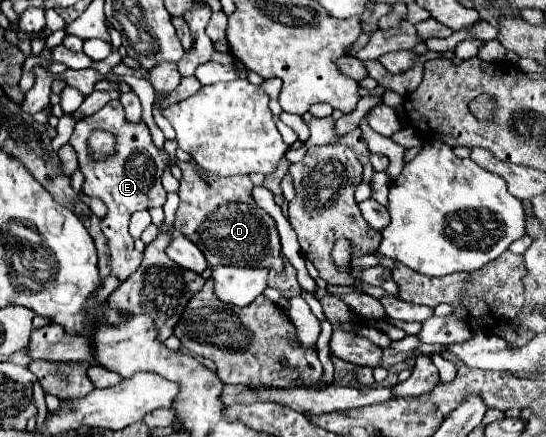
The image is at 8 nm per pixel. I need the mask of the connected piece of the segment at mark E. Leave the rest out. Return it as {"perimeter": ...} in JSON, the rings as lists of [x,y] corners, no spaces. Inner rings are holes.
{"perimeter":[[[109,101],[95,115],[81,119],[75,125],[75,131],[69,139],[69,143],[77,151],[79,169],[85,175],[85,183],[83,183],[81,191],[89,197],[99,197],[109,209],[107,217],[101,221],[101,229],[109,241],[111,269],[121,281],[125,281],[131,273],[135,273],[139,269],[139,265],[143,261],[143,253],[135,251],[135,245],[133,245],[135,241],[129,233],[129,217],[131,217],[131,213],[141,211],[141,209],[163,207],[165,189],[161,187],[161,175],[163,175],[165,165],[169,163],[169,155],[153,145],[149,127],[145,125],[143,119],[137,123],[125,119],[125,111],[119,101]],[[97,129],[109,131],[115,137],[115,153],[105,159],[95,159],[95,163],[91,163],[91,159],[87,159],[87,139],[91,137],[91,131],[97,131]]]}

